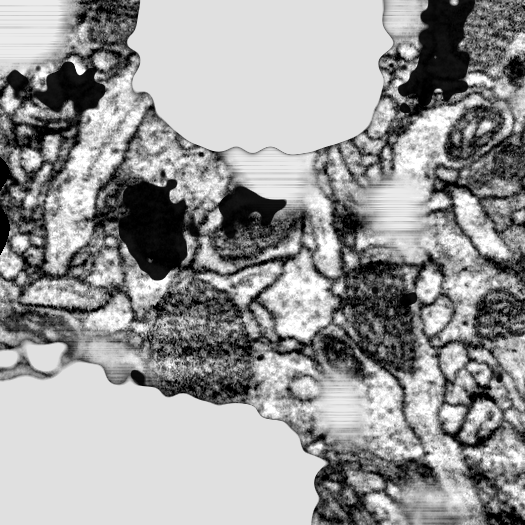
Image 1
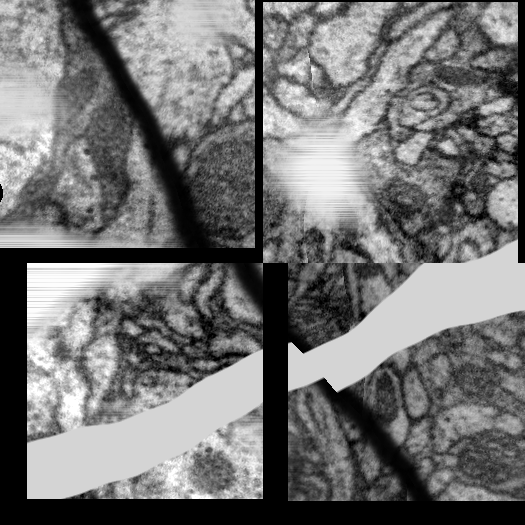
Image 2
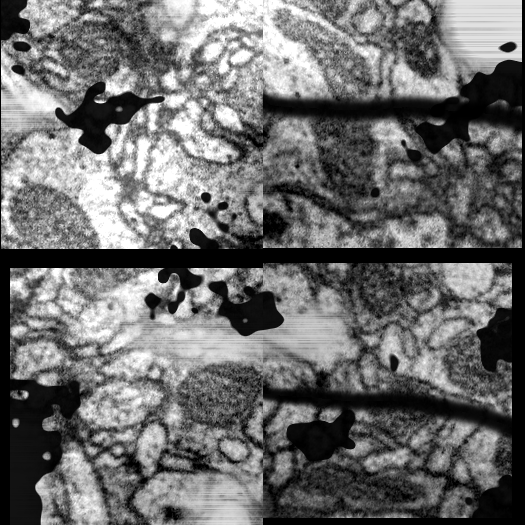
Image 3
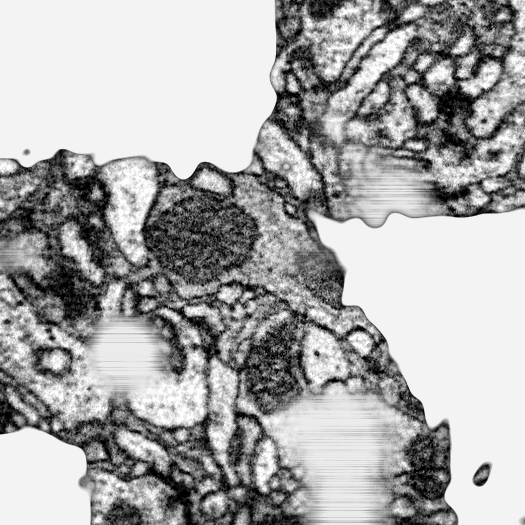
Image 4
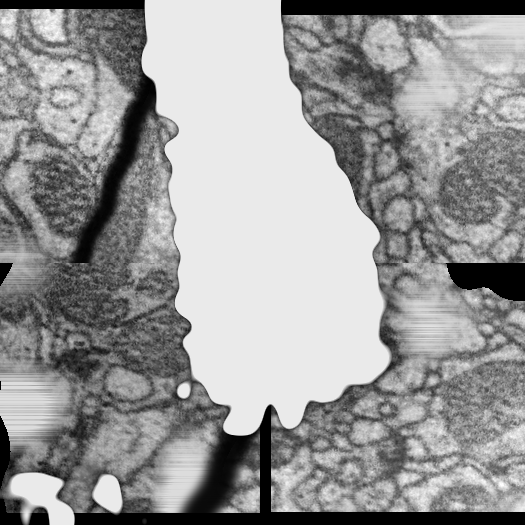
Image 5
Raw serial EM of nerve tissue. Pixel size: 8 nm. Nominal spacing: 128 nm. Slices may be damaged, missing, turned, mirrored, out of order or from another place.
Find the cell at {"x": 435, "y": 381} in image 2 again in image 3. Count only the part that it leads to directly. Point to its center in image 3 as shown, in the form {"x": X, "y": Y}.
{"x": 368, "y": 365}

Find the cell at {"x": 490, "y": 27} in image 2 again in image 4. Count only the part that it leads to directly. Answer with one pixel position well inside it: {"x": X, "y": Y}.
{"x": 440, "y": 80}

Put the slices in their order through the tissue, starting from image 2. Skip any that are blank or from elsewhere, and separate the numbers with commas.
2, 4, 3, 5, 1

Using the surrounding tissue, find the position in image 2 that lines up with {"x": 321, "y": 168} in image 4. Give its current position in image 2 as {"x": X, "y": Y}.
{"x": 365, "y": 109}

